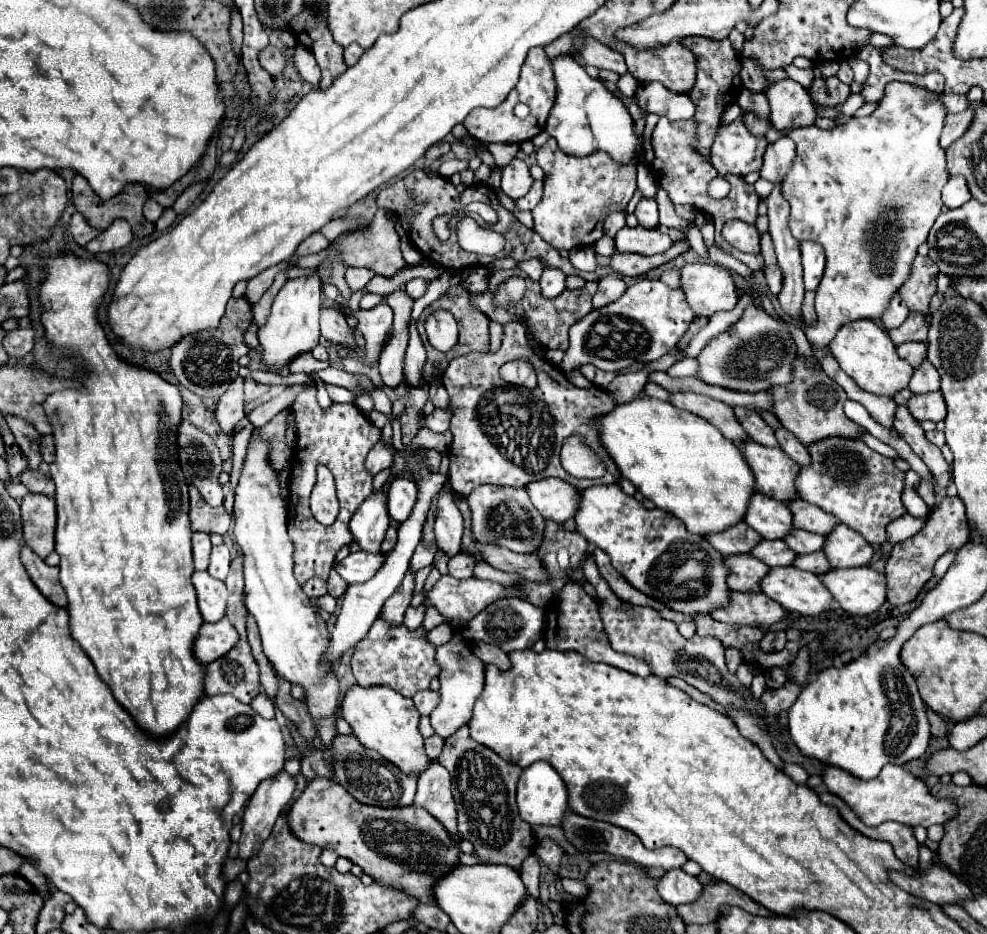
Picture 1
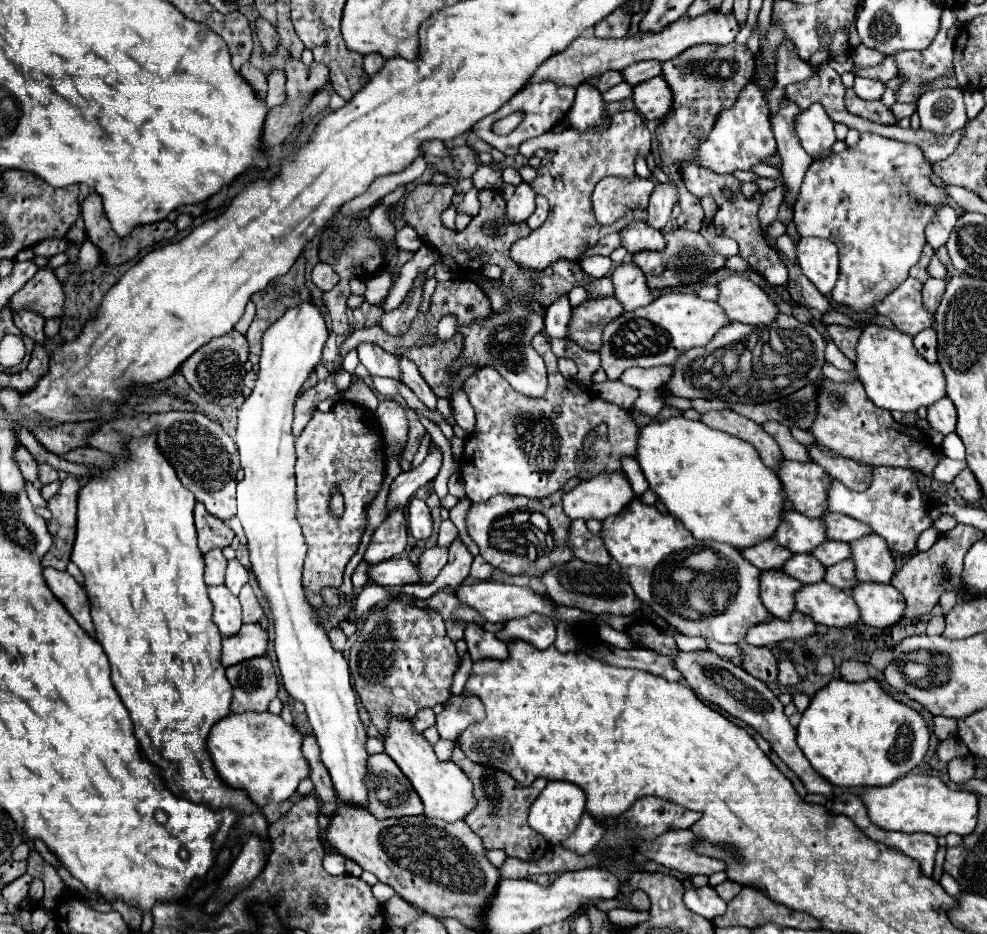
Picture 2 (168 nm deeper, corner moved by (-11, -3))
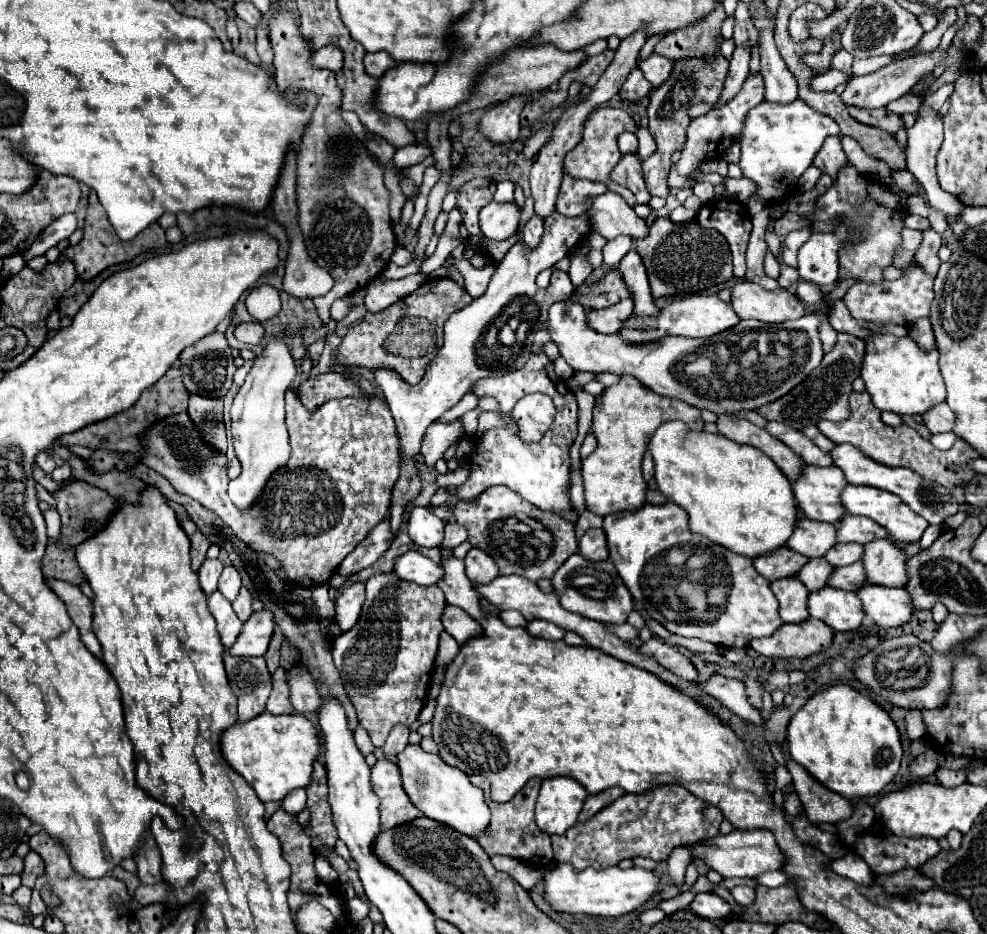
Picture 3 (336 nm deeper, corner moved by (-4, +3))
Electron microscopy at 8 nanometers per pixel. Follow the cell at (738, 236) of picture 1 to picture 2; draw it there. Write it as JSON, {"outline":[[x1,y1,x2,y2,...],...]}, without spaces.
{"outline":[[777,180,777,186,771,192,761,192,761,196,763,196,763,202,759,208,759,222,761,222,763,234,765,234,767,226,777,218,777,212,779,212,781,200,783,200,783,184]]}

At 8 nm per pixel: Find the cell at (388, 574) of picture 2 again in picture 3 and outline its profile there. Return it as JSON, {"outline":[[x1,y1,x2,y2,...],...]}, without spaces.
{"outline":[[404,552,394,560,394,574,400,580,420,584,420,586,430,586,436,584,438,578,442,578,442,570,436,562,430,558,422,556,420,552]]}

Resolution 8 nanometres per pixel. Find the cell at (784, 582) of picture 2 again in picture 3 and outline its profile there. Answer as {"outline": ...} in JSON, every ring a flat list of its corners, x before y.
{"outline":[[796,576,774,580,770,582,770,588,780,602,778,614,784,622,802,622,804,618,808,618,808,590]]}

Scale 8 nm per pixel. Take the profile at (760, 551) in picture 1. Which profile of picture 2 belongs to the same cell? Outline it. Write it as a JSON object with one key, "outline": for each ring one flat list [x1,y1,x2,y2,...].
{"outline":[[795,554,785,562,783,570,803,584,815,584,825,578,825,566,819,564,819,560,815,560,811,554]]}

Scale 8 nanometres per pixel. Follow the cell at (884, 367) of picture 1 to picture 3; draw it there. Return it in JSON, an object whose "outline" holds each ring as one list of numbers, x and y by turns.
{"outline":[[870,334,866,338,860,378,864,380,866,392,872,396,872,404,878,410,914,416,924,414,932,406,946,400,946,388,938,368,938,352,922,350,910,336,898,338,892,334]]}

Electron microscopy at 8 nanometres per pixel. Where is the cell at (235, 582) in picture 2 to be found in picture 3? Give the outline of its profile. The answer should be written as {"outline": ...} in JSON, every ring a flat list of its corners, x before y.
{"outline":[[224,566,224,572,220,576,218,590,232,602,240,590,240,574,234,566]]}

